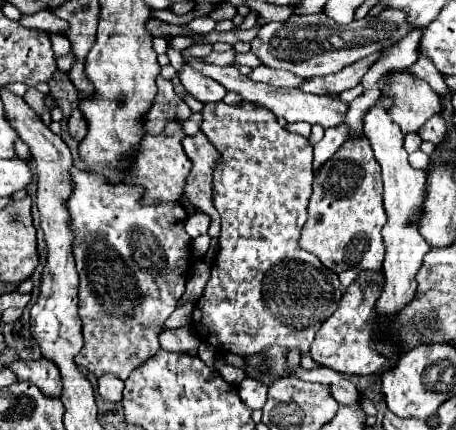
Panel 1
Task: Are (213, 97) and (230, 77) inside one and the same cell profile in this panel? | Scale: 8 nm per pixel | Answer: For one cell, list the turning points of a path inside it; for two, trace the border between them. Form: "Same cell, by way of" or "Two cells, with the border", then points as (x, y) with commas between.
Two cells, with the border (186, 64), (192, 65), (196, 72), (201, 72), (204, 76), (218, 81), (226, 90)

